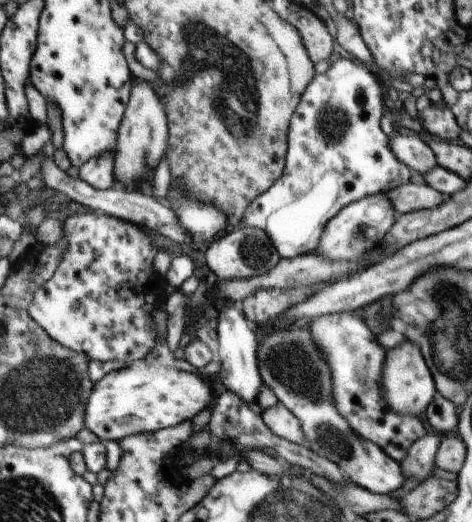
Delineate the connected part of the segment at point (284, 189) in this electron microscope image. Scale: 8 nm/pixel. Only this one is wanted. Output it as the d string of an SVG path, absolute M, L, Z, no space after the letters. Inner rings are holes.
M340 59L335 61L331 67L329 67L328 71L323 74L316 74L314 79L309 83L307 89L303 93L301 97L301 101L297 105L295 111L293 111L293 115L291 115L291 120L289 121L289 128L287 133L287 141L288 141L288 149L286 154L286 167L283 171L283 174L265 193L261 193L261 195L257 195L255 199L253 199L252 203L249 203L249 207L245 209L245 213L243 213L242 225L258 228L267 233L269 239L273 243L273 247L277 249L277 253L279 253L280 258L283 259L293 259L293 257L299 257L305 254L314 253L317 249L317 245L319 245L319 241L321 239L321 235L323 235L323 231L327 226L327 223L333 217L337 216L337 213L350 205L352 202L358 201L359 199L377 194L377 193L386 193L387 191L393 191L393 189L397 189L397 187L401 187L401 185L406 185L410 182L411 176L413 173L409 170L409 167L405 165L405 163L401 163L399 159L393 154L391 151L391 141L390 137L385 135L381 130L380 121L383 115L383 87L381 87L381 81L384 80L385 77L380 75L373 75L365 65L361 65L361 63L355 63L353 59Z

